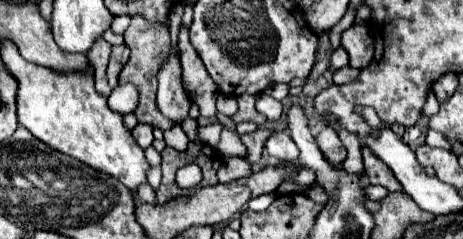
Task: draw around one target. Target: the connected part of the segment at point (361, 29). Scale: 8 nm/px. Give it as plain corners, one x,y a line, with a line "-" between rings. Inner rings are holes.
350,26
342,34
342,46
350,56
352,68
364,68
372,62
374,56
374,38
368,26

